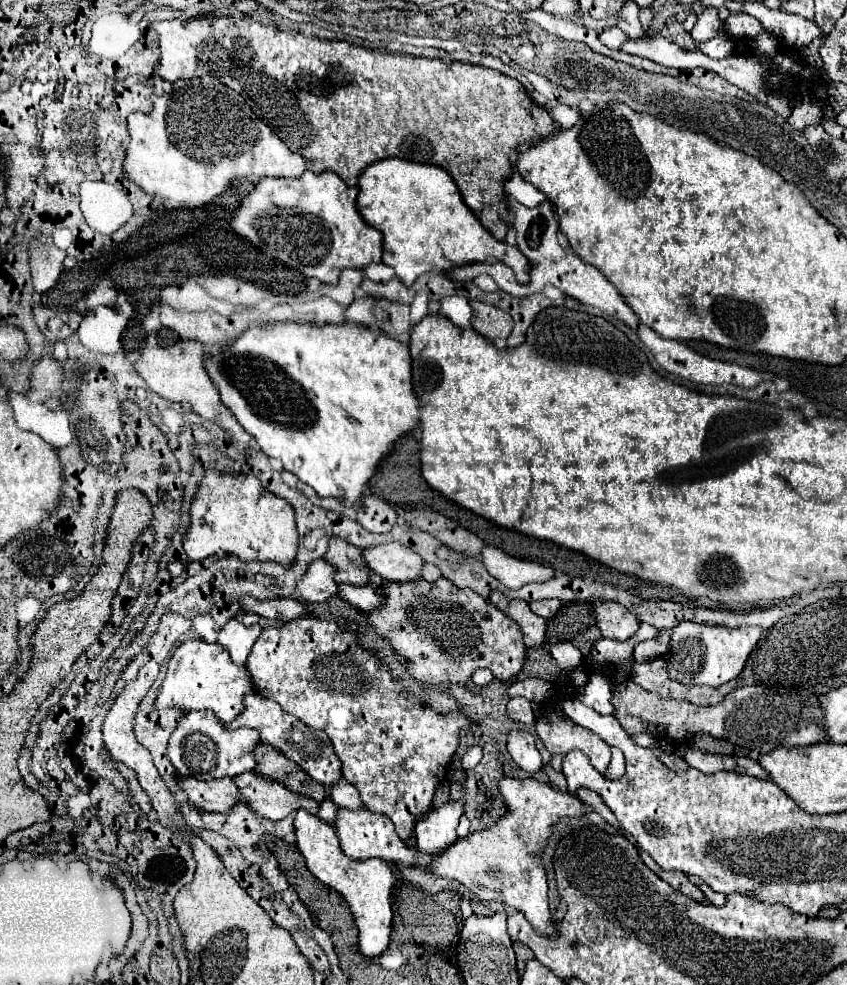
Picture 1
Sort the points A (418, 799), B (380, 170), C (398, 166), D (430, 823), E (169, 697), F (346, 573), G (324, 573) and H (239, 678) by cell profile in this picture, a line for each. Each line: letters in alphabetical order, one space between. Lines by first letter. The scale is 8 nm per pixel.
A
B C
D
E H
F
G

